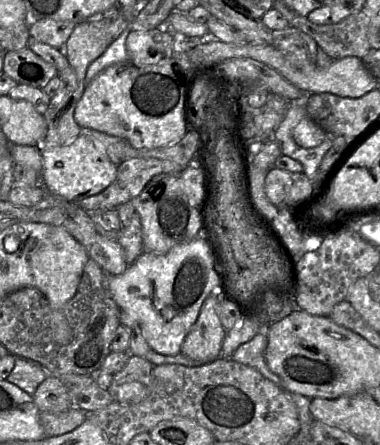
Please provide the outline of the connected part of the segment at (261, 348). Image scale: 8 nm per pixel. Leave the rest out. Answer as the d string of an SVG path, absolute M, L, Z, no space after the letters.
M261 331L252 340L240 345L233 352L231 358L234 361L257 369L267 379L284 388L281 378L273 373L267 365L265 359L267 344L267 334L265 331Z

